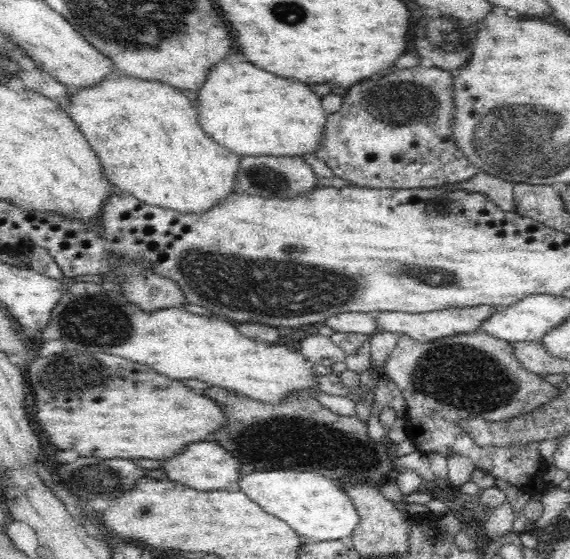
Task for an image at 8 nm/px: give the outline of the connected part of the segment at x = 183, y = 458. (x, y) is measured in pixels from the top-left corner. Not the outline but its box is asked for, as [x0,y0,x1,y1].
[162,442,244,491]

